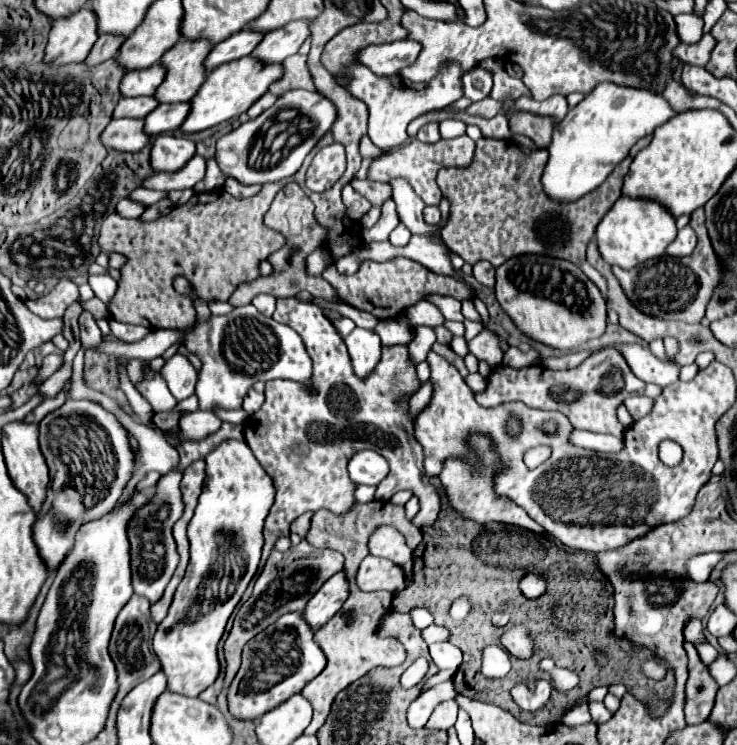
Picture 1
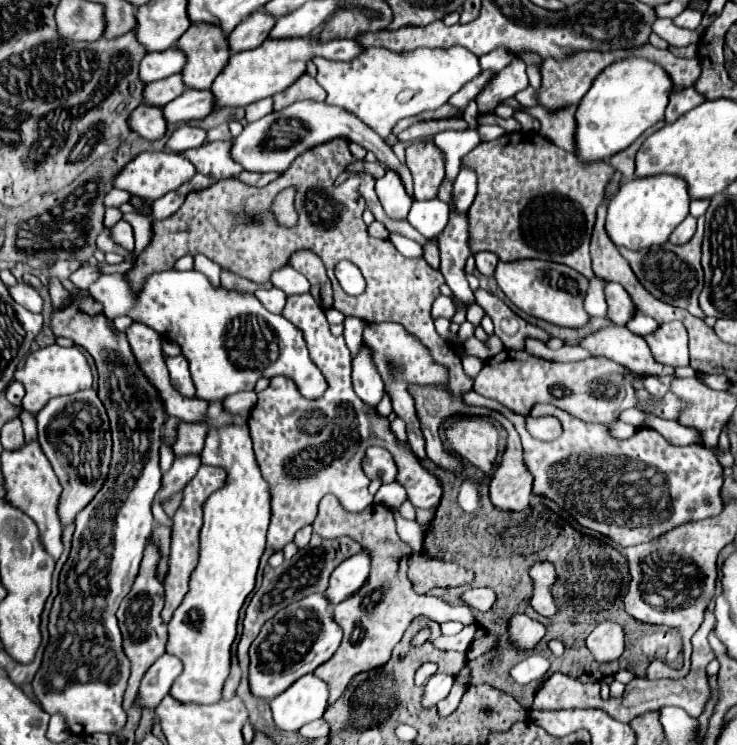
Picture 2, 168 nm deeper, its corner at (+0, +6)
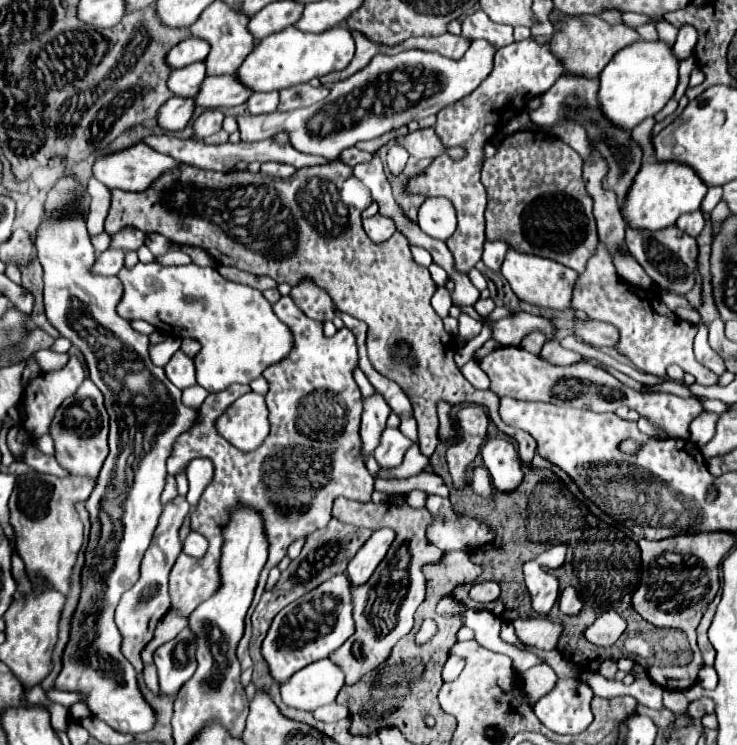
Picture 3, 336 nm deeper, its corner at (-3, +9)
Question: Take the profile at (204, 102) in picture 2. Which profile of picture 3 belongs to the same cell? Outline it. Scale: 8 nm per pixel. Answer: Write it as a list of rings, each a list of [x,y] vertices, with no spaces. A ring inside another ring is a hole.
[[[235,75],[223,77],[207,77],[201,83],[199,93],[195,95],[197,109],[221,109],[221,107],[237,107],[251,97],[251,89],[241,85]]]

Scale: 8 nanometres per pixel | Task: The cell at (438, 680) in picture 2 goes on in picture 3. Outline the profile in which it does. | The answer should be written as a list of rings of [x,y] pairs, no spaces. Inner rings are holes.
[[[451,655],[451,657],[447,659],[447,663],[445,663],[445,667],[443,667],[443,673],[441,673],[443,681],[445,681],[445,683],[447,683],[447,681],[455,681],[455,679],[459,677],[461,669],[463,669],[463,659]]]

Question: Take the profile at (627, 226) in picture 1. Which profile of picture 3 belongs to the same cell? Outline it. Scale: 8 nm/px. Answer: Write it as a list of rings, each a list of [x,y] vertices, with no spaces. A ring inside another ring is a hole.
[[[645,163],[625,195],[625,201],[621,205],[621,217],[631,229],[659,231],[675,225],[675,221],[683,213],[697,211],[705,193],[707,185],[697,177],[691,167],[681,163]]]

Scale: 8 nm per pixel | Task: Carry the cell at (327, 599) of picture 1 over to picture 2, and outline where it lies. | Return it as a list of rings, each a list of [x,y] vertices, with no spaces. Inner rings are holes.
[[[362,548],[332,572],[330,586],[326,590],[330,604],[340,604],[356,590],[360,590],[368,578],[368,572],[370,572],[370,552]]]

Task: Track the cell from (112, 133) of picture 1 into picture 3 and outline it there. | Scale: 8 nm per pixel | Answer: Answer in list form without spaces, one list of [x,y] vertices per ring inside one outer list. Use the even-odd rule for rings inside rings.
[[[171,97],[165,101],[157,111],[157,125],[165,131],[181,131],[189,123],[193,115],[193,99],[183,97]]]

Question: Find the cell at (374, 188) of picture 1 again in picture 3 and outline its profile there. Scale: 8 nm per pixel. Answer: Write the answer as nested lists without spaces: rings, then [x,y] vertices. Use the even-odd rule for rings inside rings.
[[[351,147],[351,149],[347,149],[347,151],[341,153],[341,159],[343,159],[343,163],[347,163],[349,167],[355,167],[357,163],[371,161],[373,155],[371,155],[371,153],[365,153],[365,151],[359,151],[357,147]]]

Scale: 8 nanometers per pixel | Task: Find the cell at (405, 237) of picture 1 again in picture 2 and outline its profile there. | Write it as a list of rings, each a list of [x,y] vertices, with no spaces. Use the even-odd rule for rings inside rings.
[[[390,234],[390,240],[394,242],[394,246],[398,248],[398,252],[406,258],[422,258],[424,256],[424,250],[418,242],[410,240],[410,238],[404,238],[400,234]]]

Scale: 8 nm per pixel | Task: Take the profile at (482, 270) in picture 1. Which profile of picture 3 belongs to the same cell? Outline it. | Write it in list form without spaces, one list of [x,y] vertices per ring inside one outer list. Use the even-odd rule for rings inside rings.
[[[487,241],[485,243],[485,249],[483,249],[483,263],[491,269],[491,271],[499,271],[503,259],[505,259],[505,253],[507,253],[507,245],[503,241]]]

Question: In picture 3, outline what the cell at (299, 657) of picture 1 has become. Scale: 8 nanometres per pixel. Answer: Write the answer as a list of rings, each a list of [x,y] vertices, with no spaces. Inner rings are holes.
[[[341,573],[303,595],[299,601],[281,609],[269,627],[269,633],[261,645],[261,653],[269,665],[271,677],[277,683],[285,683],[293,673],[307,667],[309,663],[329,657],[353,635],[353,631],[351,583],[347,581],[347,575]]]

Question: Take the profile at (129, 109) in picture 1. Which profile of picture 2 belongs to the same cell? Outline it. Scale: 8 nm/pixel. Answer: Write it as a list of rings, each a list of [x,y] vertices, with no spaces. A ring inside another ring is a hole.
[[[174,74],[164,80],[156,80],[152,84],[146,84],[144,100],[154,106],[164,106],[164,104],[172,102],[176,96],[180,96],[184,90],[186,90],[186,86],[182,82],[182,76]]]

